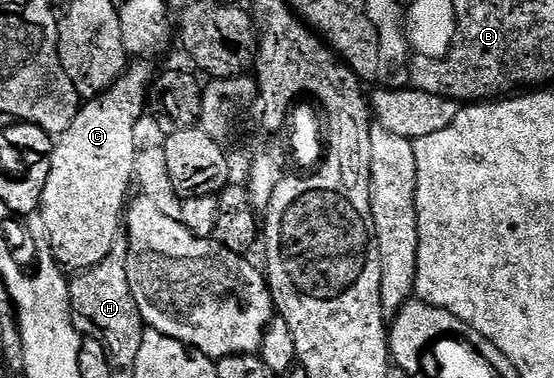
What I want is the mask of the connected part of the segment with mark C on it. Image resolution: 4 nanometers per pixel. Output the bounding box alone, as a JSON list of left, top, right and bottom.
[40,60,156,271]

